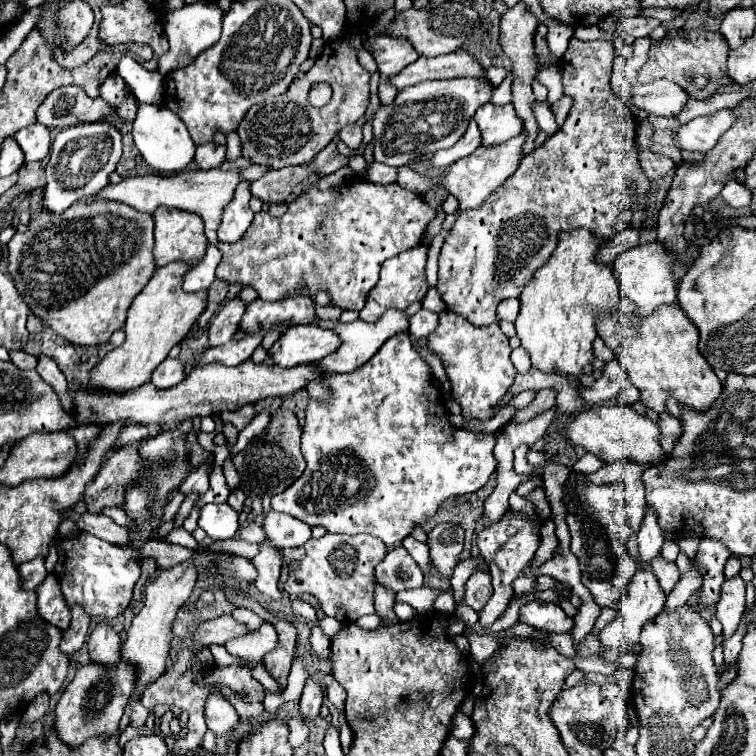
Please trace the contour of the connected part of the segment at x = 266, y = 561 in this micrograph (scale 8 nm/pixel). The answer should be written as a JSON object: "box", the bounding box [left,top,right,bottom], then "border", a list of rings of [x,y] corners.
{"box":[254,542,282,600],"border":[[[262,542],[262,550],[258,552],[258,556],[254,556],[254,566],[258,570],[258,578],[256,578],[256,588],[260,590],[260,594],[270,596],[272,600],[280,600],[282,594],[276,586],[278,576],[280,576],[280,556],[278,550],[274,550],[270,546],[270,542]]]}

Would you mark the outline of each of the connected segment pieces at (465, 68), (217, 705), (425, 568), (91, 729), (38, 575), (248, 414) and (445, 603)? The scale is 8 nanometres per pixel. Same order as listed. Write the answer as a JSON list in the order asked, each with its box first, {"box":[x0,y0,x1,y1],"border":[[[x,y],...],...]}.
[{"box":[388,52,484,90],"border":[[[452,52],[448,56],[436,56],[426,58],[420,56],[416,62],[406,66],[400,74],[394,74],[388,78],[388,82],[396,90],[404,90],[408,86],[416,86],[424,80],[440,80],[440,78],[458,78],[458,76],[484,76],[482,66],[466,52]]]},{"box":[206,694,240,738],"border":[[[210,694],[210,702],[206,702],[206,724],[218,738],[226,738],[240,724],[240,716],[222,696]]]},{"box":[402,538,432,576],"border":[[[406,538],[406,542],[402,542],[402,546],[408,550],[408,554],[418,562],[420,570],[424,576],[432,576],[432,562],[430,562],[430,554],[428,554],[428,546],[418,542],[416,538]]]},{"box":[54,660,134,750],"border":[[[122,660],[116,668],[102,668],[98,664],[82,666],[76,672],[74,680],[64,690],[56,706],[56,722],[54,722],[56,736],[72,750],[84,744],[88,738],[96,736],[104,740],[110,738],[112,734],[118,732],[118,724],[132,690],[134,690],[134,674],[130,674],[130,668]]]},{"box":[18,558,46,590],"border":[[[38,558],[34,562],[24,562],[22,566],[18,566],[18,574],[20,574],[20,584],[24,590],[34,590],[44,578],[46,578],[46,568],[44,568],[44,560]]]},{"box":[220,404,256,430],"border":[[[246,404],[246,406],[242,406],[242,410],[238,410],[238,412],[224,412],[224,414],[220,414],[226,422],[232,422],[238,430],[242,430],[252,418],[254,418],[254,414],[256,414],[256,406],[254,404]]]},{"box":[434,589,455,615],"border":[[[448,589],[447,591],[442,592],[442,594],[436,598],[434,608],[436,611],[447,615],[454,614],[455,602],[453,598],[453,590]]]}]

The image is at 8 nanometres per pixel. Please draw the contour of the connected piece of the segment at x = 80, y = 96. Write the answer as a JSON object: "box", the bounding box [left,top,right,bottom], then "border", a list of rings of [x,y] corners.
{"box":[36,86,110,128],"border":[[[64,86],[48,94],[36,112],[36,122],[48,128],[68,128],[110,116],[102,98],[92,100],[80,86]]]}

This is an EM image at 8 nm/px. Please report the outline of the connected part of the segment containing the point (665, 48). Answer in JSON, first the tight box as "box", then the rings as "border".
{"box":[638,28,728,98],"border":[[[706,28],[688,32],[674,30],[668,32],[662,42],[652,46],[648,62],[638,72],[638,82],[648,84],[658,78],[666,78],[682,86],[692,98],[708,98],[722,86],[722,76],[726,74],[726,58],[728,46],[718,32],[710,32]]]}

